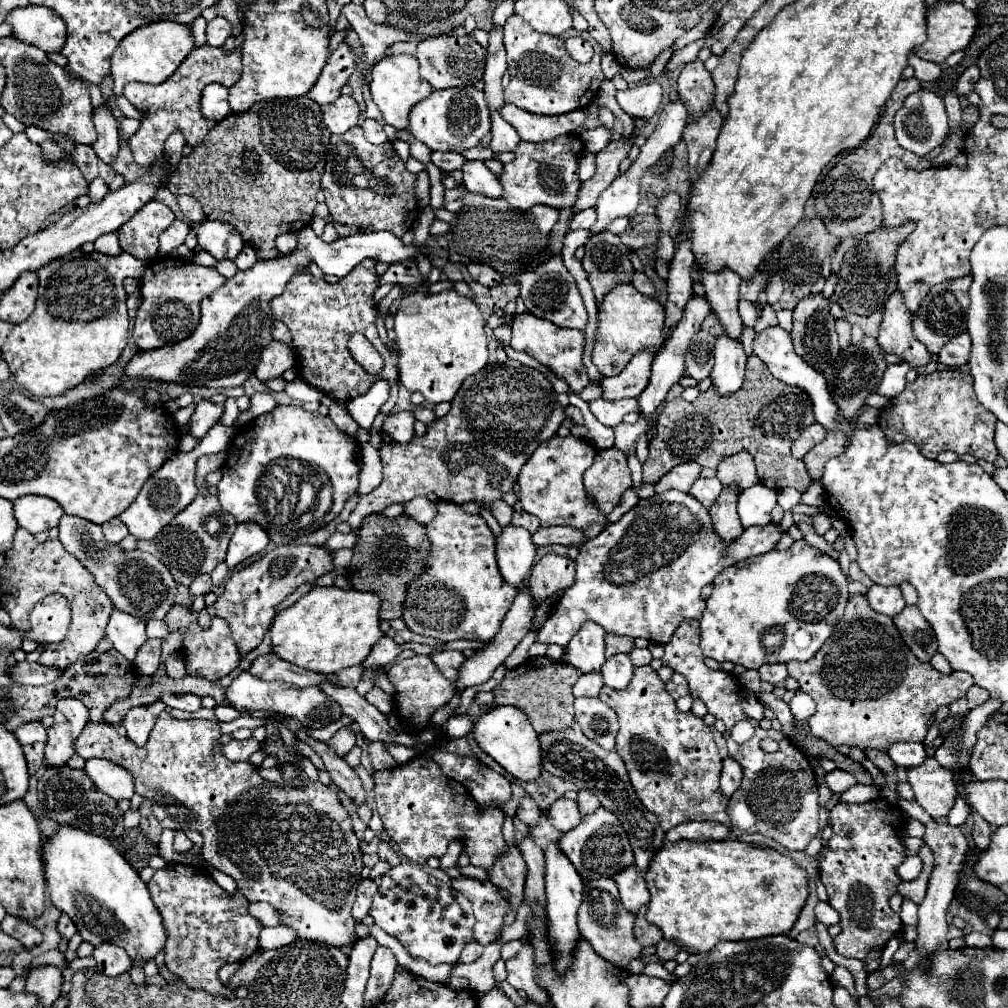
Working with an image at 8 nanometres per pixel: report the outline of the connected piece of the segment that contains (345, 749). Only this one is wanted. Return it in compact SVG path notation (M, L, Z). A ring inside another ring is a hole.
M343 726L335 732L335 736L327 742L327 746L335 752L335 756L345 758L349 754L349 750L355 746L355 732L351 730L351 726Z

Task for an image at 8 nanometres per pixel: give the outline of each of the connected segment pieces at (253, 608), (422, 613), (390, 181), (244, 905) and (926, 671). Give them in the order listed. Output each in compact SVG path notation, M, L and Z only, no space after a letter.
M277 546L275 550L267 552L253 564L245 566L243 570L235 572L223 586L223 592L217 596L215 614L223 620L227 620L235 646L241 654L247 654L255 650L265 632L269 630L277 606L293 594L301 584L315 582L319 576L333 570L331 554L321 546Z
M437 500L437 516L427 528L427 538L431 542L429 554L423 560L425 572L417 576L407 588L407 600L403 602L403 620L407 628L415 634L451 642L457 638L489 642L501 628L501 620L511 608L517 588L507 584L499 572L495 560L495 536L489 530L487 522L479 514L467 514L459 504Z
M353 126L341 136L331 136L321 190L335 222L351 228L369 226L371 230L389 230L401 238L417 220L415 180L417 176L405 168L391 142L379 146L367 142L361 126Z
M167 864L165 868L157 870L155 876L147 882L147 888L151 892L151 900L157 906L161 918L163 918L163 928L167 932L167 944L165 944L165 966L183 978L189 988L201 988L211 994L227 994L219 992L223 984L219 982L219 968L229 964L229 962L243 962L249 958L253 952L259 950L259 932L263 924L249 914L249 900L241 894L235 892L233 896L227 894L215 880L213 876L197 866L189 864Z
M861 594L849 598L845 614L841 616L827 644L823 644L823 648L811 660L789 662L787 668L789 676L797 678L801 690L809 694L817 704L817 712L809 718L811 732L833 746L855 744L859 748L887 750L893 742L899 740L923 742L929 718L937 712L937 708L949 706L957 698L965 696L967 690L973 686L973 678L967 672L953 672L947 676L937 672L931 664L919 662L903 642L899 630L893 624L893 618L875 612L867 604L867 598Z

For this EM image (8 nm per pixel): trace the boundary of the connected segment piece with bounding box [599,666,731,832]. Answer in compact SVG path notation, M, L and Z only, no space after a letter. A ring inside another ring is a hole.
M651 666L635 668L631 684L623 690L613 690L609 686L603 686L599 698L607 702L619 718L619 732L615 738L617 742L615 748L627 766L631 784L639 800L645 804L645 808L659 818L659 824L665 832L691 820L711 820L711 822L719 822L731 828L731 820L727 816L729 798L723 796L719 788L721 756L713 740L711 728L705 726L703 720L695 716L693 712L681 712L675 706L675 700L665 690L665 682L661 682L661 678Z

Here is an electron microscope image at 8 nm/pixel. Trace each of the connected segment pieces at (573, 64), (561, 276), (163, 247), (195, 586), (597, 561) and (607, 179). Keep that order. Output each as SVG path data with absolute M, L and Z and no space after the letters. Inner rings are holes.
M511 16L503 28L505 28L507 64L511 74L511 84L505 88L505 102L511 102L533 114L555 116L573 110L583 110L597 98L599 86L603 82L601 50L587 30L579 32L575 28L569 28L563 36L547 36L535 32L531 24L527 24L527 20L523 20L521 16ZM571 36L581 36L593 44L595 56L591 58L591 62L579 64L567 54L563 42Z
M551 256L549 260L539 264L535 270L519 274L517 282L521 286L521 298L523 298L529 314L539 316L543 320L549 320L559 328L563 326L563 328L585 330L585 326L587 326L587 310L583 306L577 284L575 284L573 276L569 274L569 270L565 268L561 256Z
M175 220L175 224L171 224L171 228L167 228L161 238L159 238L159 250L169 254L171 250L175 250L179 244L183 244L185 236L189 234L191 226L183 220Z
M209 574L197 576L197 578L195 578L195 582L191 584L191 594L193 594L193 596L207 594L209 590L211 590L211 576L209 576Z
M667 490L639 500L621 520L607 524L597 538L581 546L575 582L557 600L537 640L565 648L575 632L587 620L593 620L609 634L641 636L653 644L667 644L681 622L703 616L705 602L701 600L701 588L705 584L725 566L771 552L781 536L779 524L747 528L723 552L723 540L715 532L709 510L691 494Z
M631 136L631 140L621 138L617 142L609 142L597 154L595 174L583 182L583 188L579 188L579 204L575 204L575 208L571 208L573 214L597 204L599 194L619 176L619 164L629 154L631 146L633 146L633 136Z

